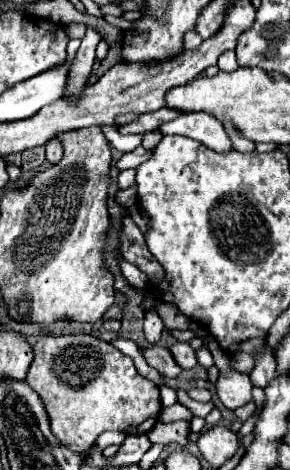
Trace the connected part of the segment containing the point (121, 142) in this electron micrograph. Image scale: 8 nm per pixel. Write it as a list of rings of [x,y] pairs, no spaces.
[[[102,126],[102,130],[104,130],[108,142],[110,142],[116,150],[120,150],[120,152],[130,152],[130,150],[138,148],[140,142],[142,142],[142,136],[136,136],[136,134],[122,136],[116,128],[110,128],[110,126]]]

